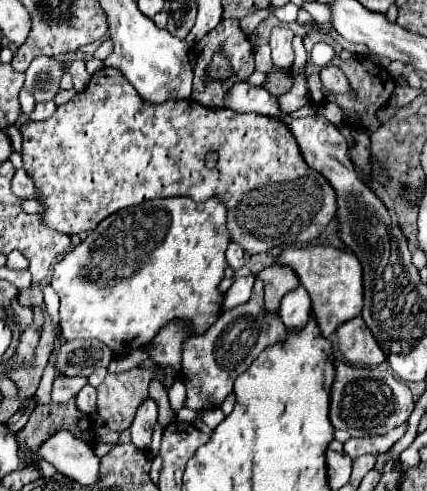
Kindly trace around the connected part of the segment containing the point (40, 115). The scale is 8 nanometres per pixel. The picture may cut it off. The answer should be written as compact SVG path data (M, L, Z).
M37 102L35 104L35 108L33 108L33 112L31 112L31 120L45 120L45 118L49 118L53 112L55 112L55 102Z

